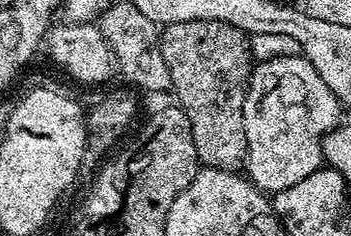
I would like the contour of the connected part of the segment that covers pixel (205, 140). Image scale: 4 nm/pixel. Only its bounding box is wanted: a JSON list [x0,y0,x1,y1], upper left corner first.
[158,20,254,170]

